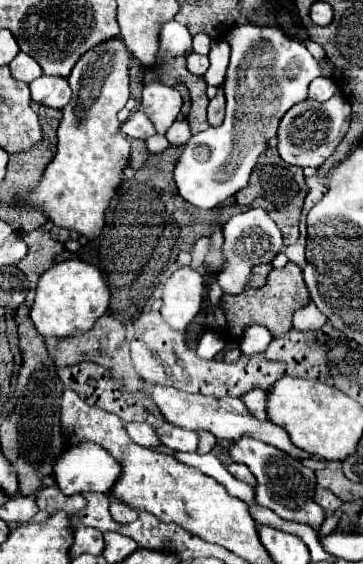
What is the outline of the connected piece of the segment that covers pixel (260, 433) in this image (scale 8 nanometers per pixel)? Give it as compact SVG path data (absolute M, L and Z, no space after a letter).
M144 381L142 391L156 403L156 407L162 411L164 419L176 427L190 429L190 431L208 431L224 441L238 441L244 435L248 435L252 439L260 439L268 445L274 445L296 459L310 457L308 453L304 453L302 449L292 445L292 441L288 439L288 433L282 427L274 425L272 421L260 421L260 419L252 417L252 413L248 413L242 399L234 399L234 397L212 399L212 397L204 397L204 395L192 395L192 393L186 393L186 391L180 391L174 387L166 387L166 385L154 385L150 381Z

